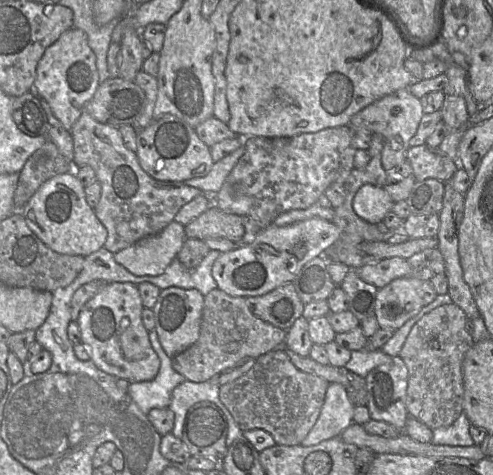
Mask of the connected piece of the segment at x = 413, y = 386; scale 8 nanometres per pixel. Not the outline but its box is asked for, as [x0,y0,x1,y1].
[399,304,473,430]

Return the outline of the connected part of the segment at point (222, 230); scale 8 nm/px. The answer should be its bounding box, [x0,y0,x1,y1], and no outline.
[185,206,245,239]

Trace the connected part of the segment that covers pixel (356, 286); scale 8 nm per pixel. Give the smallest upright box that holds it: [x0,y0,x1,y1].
[339,269,379,321]

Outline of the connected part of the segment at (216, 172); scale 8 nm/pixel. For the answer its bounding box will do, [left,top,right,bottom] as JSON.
[182,145,244,195]

